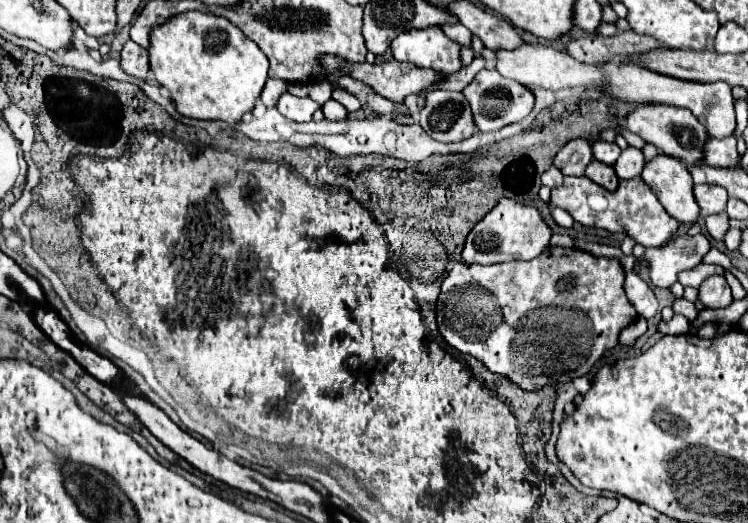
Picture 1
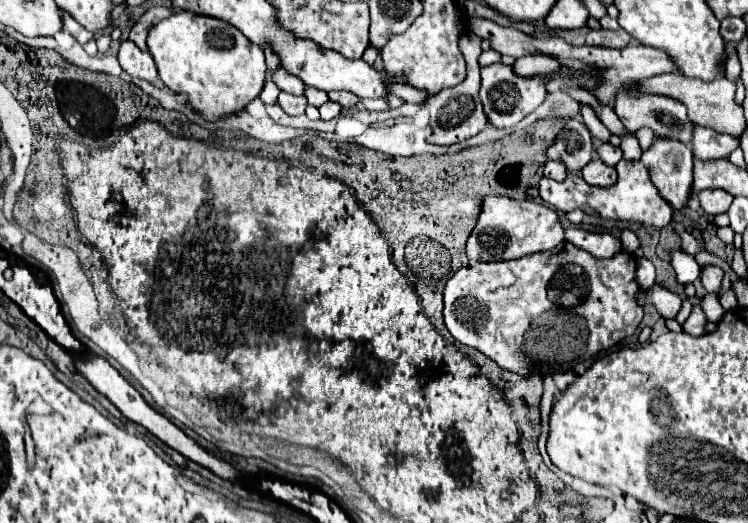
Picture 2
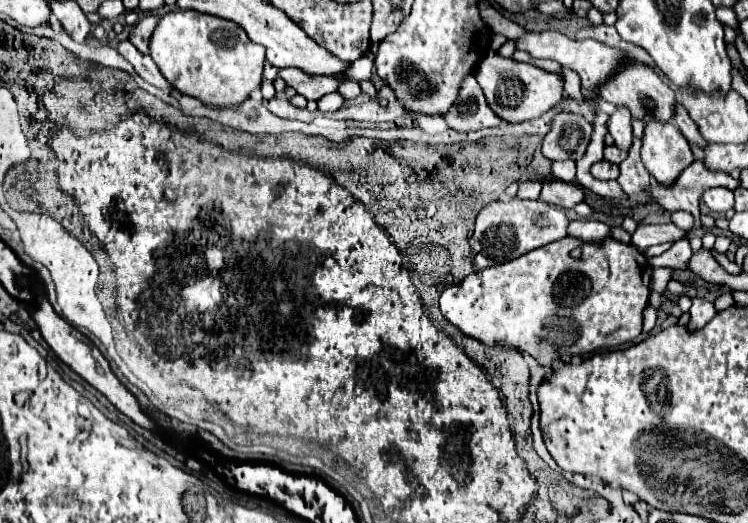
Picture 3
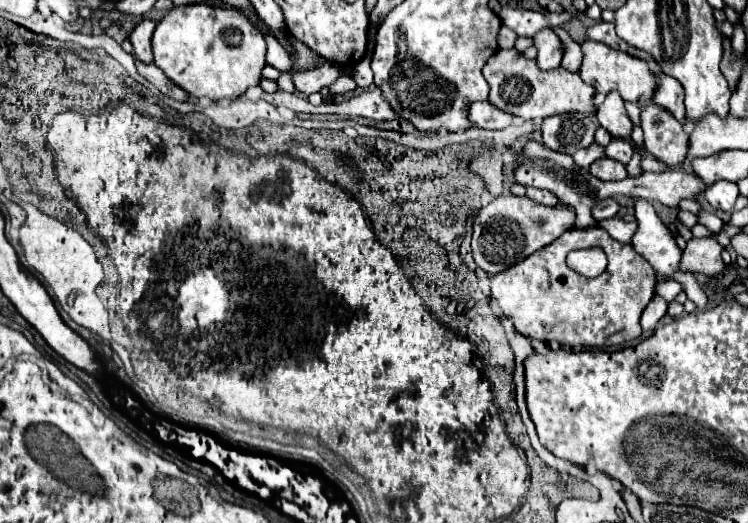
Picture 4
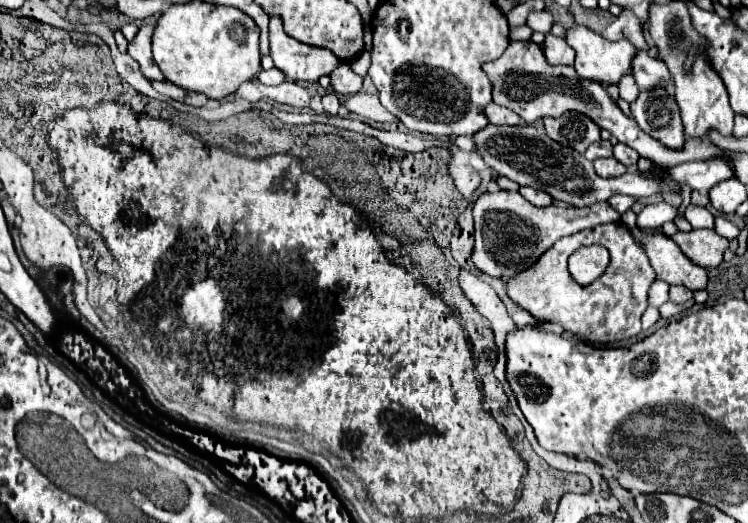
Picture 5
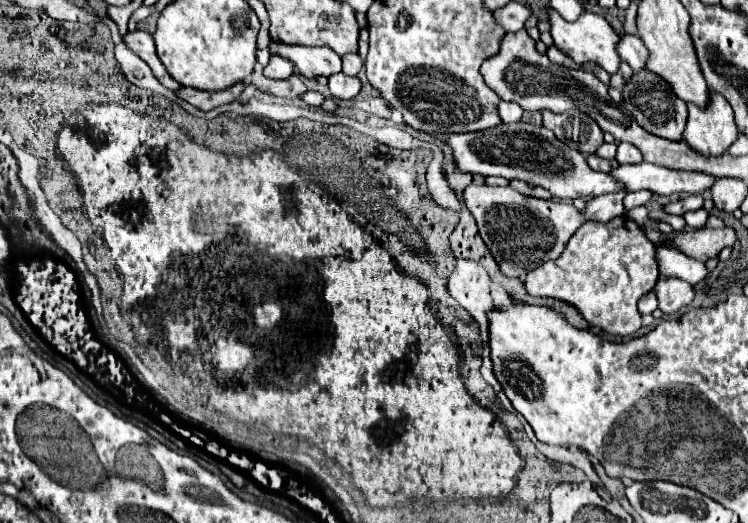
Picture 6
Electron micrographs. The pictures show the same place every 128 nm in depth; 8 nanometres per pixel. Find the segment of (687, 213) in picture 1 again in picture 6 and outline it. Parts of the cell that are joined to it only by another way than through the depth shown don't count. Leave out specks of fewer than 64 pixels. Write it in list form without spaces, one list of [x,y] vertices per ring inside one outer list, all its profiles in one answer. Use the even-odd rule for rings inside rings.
[[[638,70],[632,74],[632,78],[624,84],[622,88],[622,104],[624,108],[634,116],[634,120],[648,130],[650,134],[656,134],[660,138],[668,138],[668,140],[682,140],[682,132],[686,126],[686,118],[688,118],[688,108],[686,104],[674,96],[672,88],[668,82],[664,82],[664,78],[656,76],[650,70]]]

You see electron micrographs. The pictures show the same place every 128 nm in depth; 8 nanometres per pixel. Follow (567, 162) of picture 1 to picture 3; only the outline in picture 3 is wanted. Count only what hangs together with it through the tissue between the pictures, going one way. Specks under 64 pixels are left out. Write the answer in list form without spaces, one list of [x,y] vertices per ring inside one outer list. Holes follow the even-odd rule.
[[[574,112],[554,116],[550,132],[544,136],[542,154],[548,160],[580,160],[590,142],[592,124]]]

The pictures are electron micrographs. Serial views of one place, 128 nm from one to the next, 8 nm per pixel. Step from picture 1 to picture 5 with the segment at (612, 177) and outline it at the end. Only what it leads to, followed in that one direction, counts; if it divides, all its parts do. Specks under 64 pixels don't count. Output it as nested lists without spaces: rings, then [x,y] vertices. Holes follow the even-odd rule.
[[[598,158],[594,162],[596,174],[602,178],[612,178],[612,176],[622,176],[626,172],[624,164],[620,164],[616,158]]]

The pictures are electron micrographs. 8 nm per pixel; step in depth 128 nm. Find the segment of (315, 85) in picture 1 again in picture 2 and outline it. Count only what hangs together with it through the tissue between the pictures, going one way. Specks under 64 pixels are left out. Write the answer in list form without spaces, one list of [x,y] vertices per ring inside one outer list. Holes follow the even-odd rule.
[[[306,86],[304,96],[306,96],[308,104],[312,104],[312,106],[316,106],[316,108],[322,106],[322,104],[328,100],[328,94],[326,94],[324,90],[316,90],[316,88],[310,88],[310,86]]]

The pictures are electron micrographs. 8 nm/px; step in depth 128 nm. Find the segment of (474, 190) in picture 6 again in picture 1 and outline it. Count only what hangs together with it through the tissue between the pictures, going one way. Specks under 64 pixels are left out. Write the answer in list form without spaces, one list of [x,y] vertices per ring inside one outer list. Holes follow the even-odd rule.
[[[500,198],[498,204],[468,234],[466,246],[462,250],[462,260],[466,264],[474,264],[474,262],[498,264],[498,262],[512,262],[512,260],[532,260],[542,252],[544,244],[548,244],[550,238],[552,238],[552,230],[534,206],[526,206],[510,198]]]

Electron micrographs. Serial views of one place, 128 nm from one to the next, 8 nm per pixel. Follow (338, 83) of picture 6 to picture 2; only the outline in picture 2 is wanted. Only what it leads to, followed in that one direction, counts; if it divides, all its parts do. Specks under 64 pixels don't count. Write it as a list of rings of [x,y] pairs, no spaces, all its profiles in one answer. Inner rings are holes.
[[[338,90],[338,92],[328,92],[330,100],[338,102],[342,108],[354,108],[358,104],[358,96],[352,94],[352,92],[344,92],[344,90]]]

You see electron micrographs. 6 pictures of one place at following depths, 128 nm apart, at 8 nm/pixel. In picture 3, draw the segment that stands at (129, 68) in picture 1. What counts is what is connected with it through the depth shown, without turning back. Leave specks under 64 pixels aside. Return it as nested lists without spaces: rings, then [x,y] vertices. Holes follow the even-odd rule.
[[[125,40],[118,46],[118,52],[136,68],[136,72],[152,86],[156,88],[162,88],[162,90],[168,90],[172,92],[172,86],[168,84],[168,80],[162,76],[162,72],[156,68],[154,60],[148,56],[148,54],[140,54],[129,40]]]

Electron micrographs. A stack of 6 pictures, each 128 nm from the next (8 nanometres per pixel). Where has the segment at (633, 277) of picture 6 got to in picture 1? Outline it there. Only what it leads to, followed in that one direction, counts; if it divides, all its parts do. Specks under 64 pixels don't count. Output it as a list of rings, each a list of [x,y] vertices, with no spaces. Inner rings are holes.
[[[560,246],[546,248],[534,260],[490,266],[468,266],[460,262],[442,282],[436,322],[450,346],[478,358],[492,372],[510,378],[520,388],[536,390],[546,384],[562,384],[588,374],[594,362],[618,344],[620,332],[638,318],[634,306],[626,298],[624,280],[626,272],[618,260],[596,258],[584,250]]]

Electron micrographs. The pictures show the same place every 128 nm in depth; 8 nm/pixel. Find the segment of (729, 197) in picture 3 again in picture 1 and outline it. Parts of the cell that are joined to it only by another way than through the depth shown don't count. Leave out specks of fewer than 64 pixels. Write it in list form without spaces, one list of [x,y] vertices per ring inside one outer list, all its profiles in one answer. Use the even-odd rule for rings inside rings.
[[[710,184],[694,186],[694,196],[702,214],[720,214],[724,212],[728,202],[728,192],[720,186],[710,186]]]

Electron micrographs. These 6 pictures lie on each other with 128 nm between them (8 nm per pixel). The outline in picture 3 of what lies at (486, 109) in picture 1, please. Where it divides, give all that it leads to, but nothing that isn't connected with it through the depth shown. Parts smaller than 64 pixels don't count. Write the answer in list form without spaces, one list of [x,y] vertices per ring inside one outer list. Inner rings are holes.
[[[492,50],[484,54],[484,60],[480,60],[474,76],[480,88],[484,90],[488,106],[502,120],[508,120],[508,122],[524,122],[530,118],[538,118],[568,98],[564,92],[564,80],[560,74],[546,72],[532,64],[520,64]]]

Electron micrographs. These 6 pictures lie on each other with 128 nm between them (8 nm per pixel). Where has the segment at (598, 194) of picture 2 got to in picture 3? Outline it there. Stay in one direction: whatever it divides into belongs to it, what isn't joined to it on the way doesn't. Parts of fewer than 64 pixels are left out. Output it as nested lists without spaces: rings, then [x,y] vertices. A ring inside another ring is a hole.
[[[634,138],[632,146],[628,150],[628,158],[620,164],[620,186],[622,190],[628,194],[626,202],[614,202],[612,204],[624,204],[624,206],[640,206],[644,202],[648,202],[648,196],[644,194],[644,186],[650,184],[650,172],[644,168],[642,160],[640,160],[640,148],[642,148],[642,140]],[[546,182],[542,184],[540,200],[558,208],[574,208],[578,202],[584,200],[584,192],[580,186],[566,184],[566,182]]]

